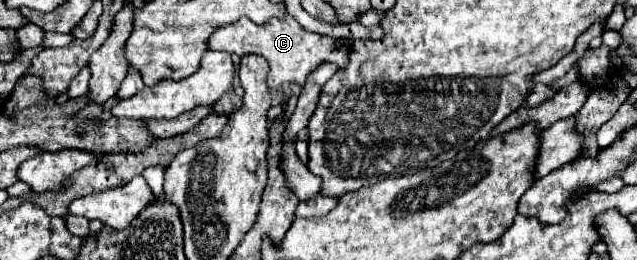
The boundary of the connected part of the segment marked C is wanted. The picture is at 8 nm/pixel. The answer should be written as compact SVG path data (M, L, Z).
M286 16L284 20L274 18L266 24L254 24L250 18L242 18L236 24L218 28L210 36L210 50L222 50L222 52L236 52L238 56L244 54L260 54L268 60L270 72L268 72L268 86L272 90L282 88L282 84L298 84L304 86L306 78L312 70L318 68L318 64L332 62L340 68L346 68L348 56L350 56L350 44L340 44L338 38L320 36L316 32L304 30L292 16Z

